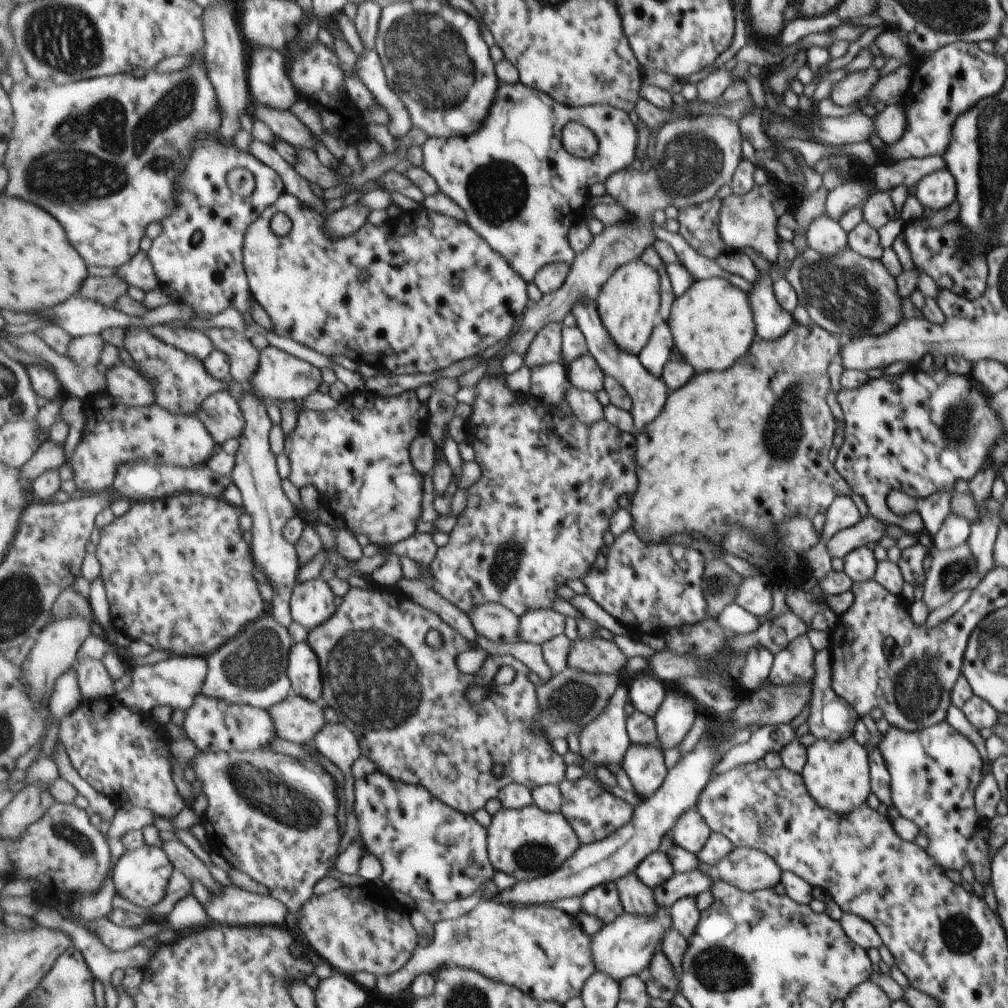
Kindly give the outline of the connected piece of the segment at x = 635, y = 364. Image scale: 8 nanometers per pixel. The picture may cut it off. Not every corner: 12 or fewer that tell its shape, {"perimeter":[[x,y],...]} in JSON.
{"perimeter":[[597,303],[572,313],[606,374],[632,396],[641,433],[662,411],[667,385],[611,336]]}

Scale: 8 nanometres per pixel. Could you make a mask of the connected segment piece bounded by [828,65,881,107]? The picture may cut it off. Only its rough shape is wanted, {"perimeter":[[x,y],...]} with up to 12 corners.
{"perimeter":[[873,65],[847,73],[828,98],[848,107],[863,99],[879,78]]}

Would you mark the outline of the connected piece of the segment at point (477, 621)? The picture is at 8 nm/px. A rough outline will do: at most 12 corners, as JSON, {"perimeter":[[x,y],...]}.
{"perimeter":[[481,604],[470,620],[492,642],[521,642],[521,617]]}

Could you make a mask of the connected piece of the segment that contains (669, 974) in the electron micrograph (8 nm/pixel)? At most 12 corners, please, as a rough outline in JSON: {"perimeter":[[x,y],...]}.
{"perimeter":[[660,948],[649,963],[649,998],[671,1002],[678,976]]}

